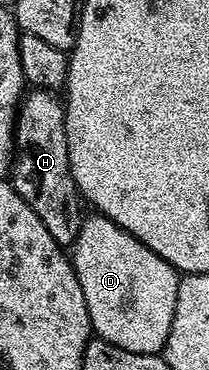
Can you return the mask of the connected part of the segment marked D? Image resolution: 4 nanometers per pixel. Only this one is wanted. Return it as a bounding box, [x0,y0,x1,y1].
[69,216,179,354]

